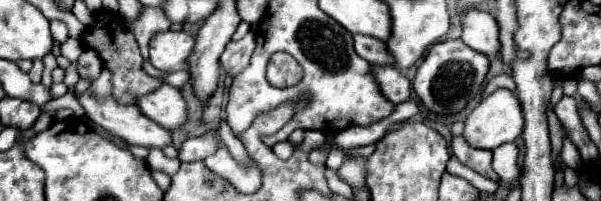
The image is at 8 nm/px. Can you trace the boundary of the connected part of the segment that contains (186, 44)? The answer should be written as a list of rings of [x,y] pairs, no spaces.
[[[167,30],[155,34],[151,40],[151,64],[167,74],[177,70],[189,72],[187,58],[191,56],[195,40],[185,30]]]

